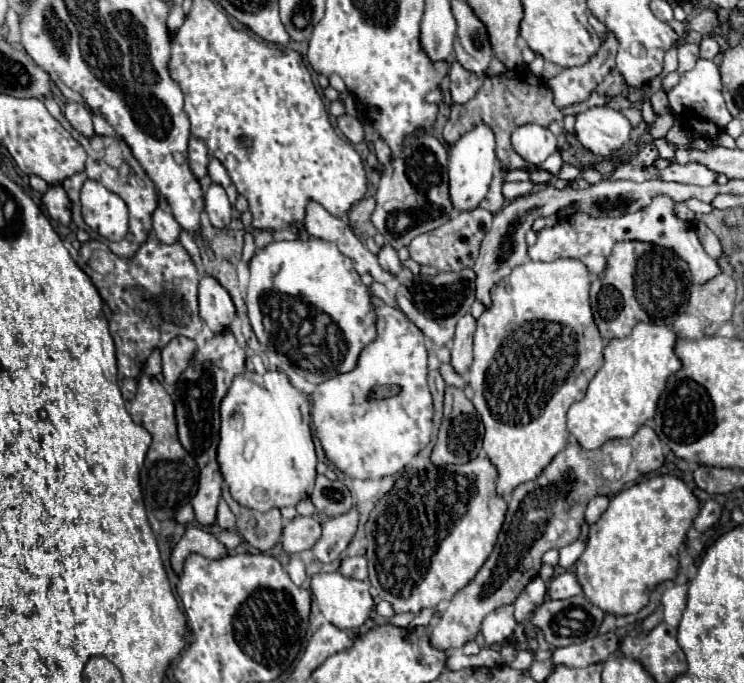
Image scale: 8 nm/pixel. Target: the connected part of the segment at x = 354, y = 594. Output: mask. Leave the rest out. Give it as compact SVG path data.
M340 572L316 574L312 594L324 618L342 630L358 630L374 606L368 586L360 580L344 578Z

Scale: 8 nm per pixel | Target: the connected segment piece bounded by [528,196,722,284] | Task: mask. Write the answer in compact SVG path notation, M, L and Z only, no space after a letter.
M656 196L650 206L618 218L592 218L588 214L572 214L566 220L554 224L552 228L540 230L538 242L532 248L528 248L528 256L540 262L552 262L558 258L576 258L586 264L590 274L600 274L606 268L606 260L612 252L612 246L620 240L642 240L676 250L676 254L690 264L694 284L706 284L708 280L712 280L722 272L720 264L704 252L694 226L692 224L688 226L674 214L674 202L668 196Z

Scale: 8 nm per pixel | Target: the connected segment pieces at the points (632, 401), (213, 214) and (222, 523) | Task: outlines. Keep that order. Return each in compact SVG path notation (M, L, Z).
M636 324L630 336L608 342L604 348L604 364L592 378L586 396L568 410L568 430L580 446L596 450L606 440L630 438L640 426L654 418L668 376L682 368L682 362L674 352L676 340L678 334L672 326Z
M210 184L210 188L204 194L204 200L206 200L206 212L210 216L212 226L214 228L228 226L232 218L232 210L230 210L230 202L224 188L218 184Z
M224 498L220 500L220 504L218 504L218 526L222 528L222 530L234 530L234 526L236 526L236 516L232 514L232 510L228 508L228 504L224 502Z

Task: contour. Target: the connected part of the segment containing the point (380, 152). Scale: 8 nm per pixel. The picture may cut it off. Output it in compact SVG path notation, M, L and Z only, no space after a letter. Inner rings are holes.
M380 138L374 140L374 148L376 148L376 158L378 158L378 164L374 166L374 170L382 172L386 168L386 164L390 162L390 148L388 144L384 144Z

